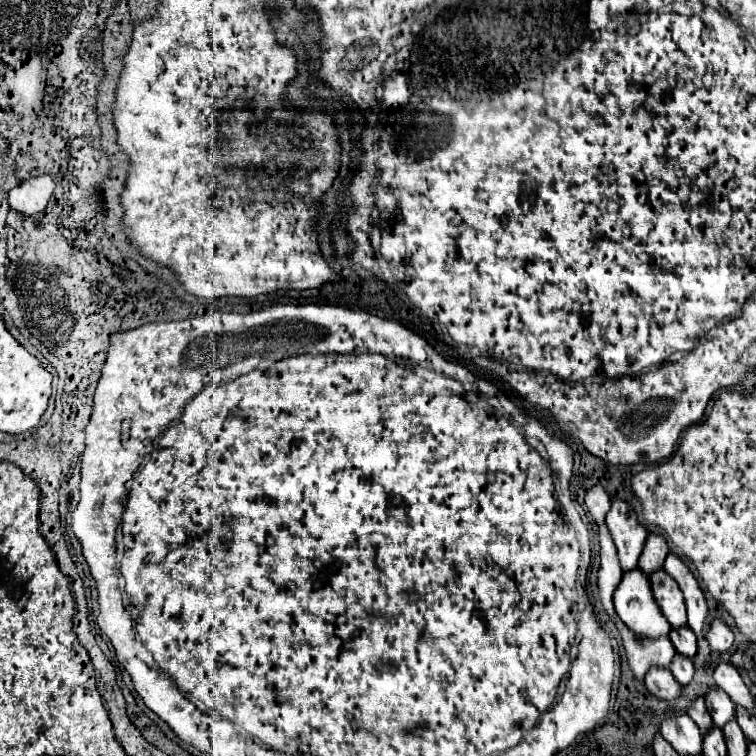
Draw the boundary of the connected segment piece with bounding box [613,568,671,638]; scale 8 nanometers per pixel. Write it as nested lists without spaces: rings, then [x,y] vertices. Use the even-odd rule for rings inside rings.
[[[639,568],[631,570],[631,574],[623,574],[613,600],[619,618],[635,634],[659,638],[671,632],[671,624],[663,618],[663,614],[659,614],[659,606],[655,606],[651,580]]]

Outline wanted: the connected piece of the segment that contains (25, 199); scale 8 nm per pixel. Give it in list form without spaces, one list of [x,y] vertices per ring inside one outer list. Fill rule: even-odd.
[[[49,174],[33,176],[29,180],[23,180],[9,192],[9,204],[21,216],[37,214],[39,210],[45,210],[53,190],[55,190],[55,182]]]

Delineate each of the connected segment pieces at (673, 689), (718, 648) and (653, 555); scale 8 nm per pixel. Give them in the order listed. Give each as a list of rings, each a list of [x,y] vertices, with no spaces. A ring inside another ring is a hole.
[[[651,666],[649,674],[643,682],[653,696],[667,700],[667,702],[677,700],[679,694],[681,694],[681,686],[679,686],[679,682],[675,682],[671,670],[663,670],[659,666]]]
[[[715,618],[711,622],[711,626],[709,626],[707,640],[709,640],[709,644],[711,644],[711,648],[715,652],[727,652],[731,648],[731,644],[733,644],[733,632],[723,620]]]
[[[649,534],[647,536],[647,546],[643,548],[643,554],[639,556],[639,568],[645,574],[651,574],[651,572],[655,572],[657,568],[663,566],[667,554],[669,554],[669,548],[667,548],[665,538]]]

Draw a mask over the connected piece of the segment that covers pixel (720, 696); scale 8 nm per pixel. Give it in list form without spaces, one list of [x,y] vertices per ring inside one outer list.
[[[711,686],[707,690],[705,704],[707,704],[707,710],[709,710],[713,722],[719,728],[723,724],[727,724],[731,718],[735,718],[735,704],[731,702],[731,698],[727,698],[725,690],[719,690],[719,686]]]

